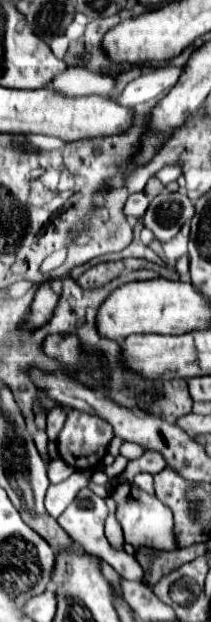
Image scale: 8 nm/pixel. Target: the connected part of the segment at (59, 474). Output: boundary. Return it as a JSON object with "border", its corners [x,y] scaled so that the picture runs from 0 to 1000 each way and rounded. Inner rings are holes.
{"border":[[[289,736],[242,740],[223,752],[232,752],[232,772],[242,772],[251,778],[270,778],[270,775],[308,772],[336,759],[355,759],[355,752],[336,752],[336,749],[327,749],[308,740],[289,740]]]}

